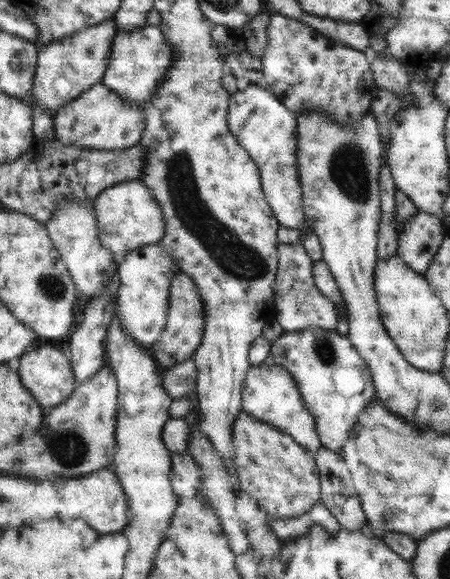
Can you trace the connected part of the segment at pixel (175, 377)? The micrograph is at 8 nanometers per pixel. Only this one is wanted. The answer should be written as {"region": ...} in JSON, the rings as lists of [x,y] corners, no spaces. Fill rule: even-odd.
{"region":[[[192,359],[176,363],[161,374],[163,387],[172,399],[189,397],[196,389],[197,372]]]}

